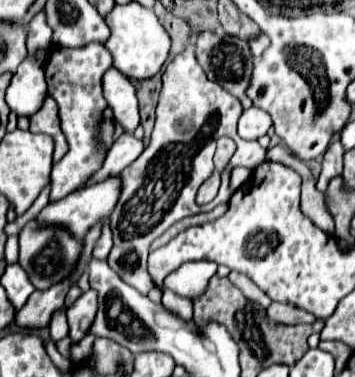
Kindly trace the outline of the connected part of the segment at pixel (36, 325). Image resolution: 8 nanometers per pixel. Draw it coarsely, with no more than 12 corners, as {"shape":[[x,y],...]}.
{"shape":[[70,280],[36,290],[16,312],[16,326],[40,330],[64,306]]}

